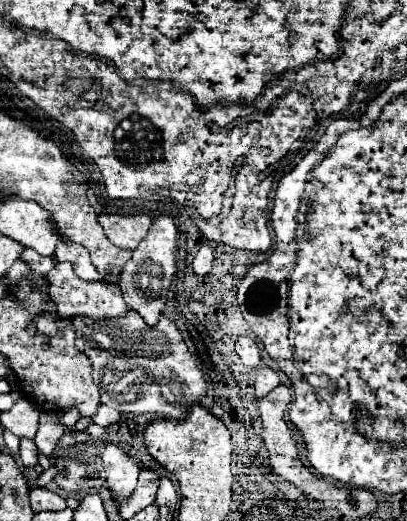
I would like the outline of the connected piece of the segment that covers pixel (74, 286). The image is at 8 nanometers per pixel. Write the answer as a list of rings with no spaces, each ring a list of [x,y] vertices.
[[[57,263],[55,269],[47,275],[47,281],[51,283],[51,299],[57,305],[57,313],[61,317],[93,317],[93,319],[119,319],[129,313],[129,305],[123,301],[121,289],[113,283],[103,281],[83,281],[75,277],[71,263]]]

